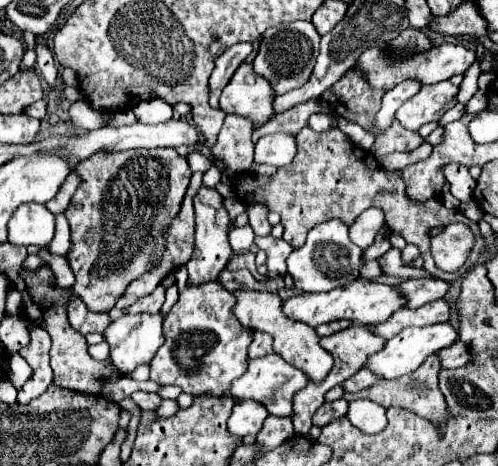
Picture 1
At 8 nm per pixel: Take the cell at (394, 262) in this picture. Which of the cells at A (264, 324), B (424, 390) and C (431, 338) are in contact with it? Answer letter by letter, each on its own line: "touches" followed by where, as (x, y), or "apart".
A: apart
B: apart
C: apart

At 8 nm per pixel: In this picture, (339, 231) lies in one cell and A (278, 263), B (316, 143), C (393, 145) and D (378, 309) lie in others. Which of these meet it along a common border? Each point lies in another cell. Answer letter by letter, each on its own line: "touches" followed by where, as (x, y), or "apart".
A: touches (286, 260)
B: touches (320, 223)
C: apart
D: touches (332, 289)

